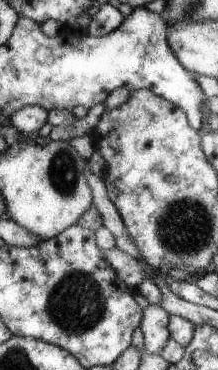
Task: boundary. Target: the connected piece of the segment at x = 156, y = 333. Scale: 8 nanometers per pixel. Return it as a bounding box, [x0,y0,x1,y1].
[139,303,170,353]

